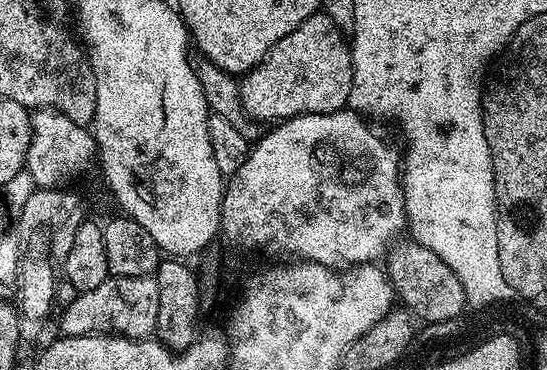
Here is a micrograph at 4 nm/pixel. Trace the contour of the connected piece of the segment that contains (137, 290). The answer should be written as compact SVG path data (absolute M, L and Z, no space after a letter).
M123 276L106 277L104 282L100 282L100 286L96 286L96 290L88 290L87 292L79 292L75 295L72 303L65 305L61 309L62 317L59 318L58 324L62 327L60 330L62 336L92 336L95 334L113 334L115 336L126 336L130 340L145 340L155 335L154 327L156 326L156 314L160 310L160 290L158 284L154 281L153 276L141 276L140 278L124 278Z

